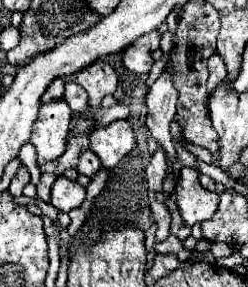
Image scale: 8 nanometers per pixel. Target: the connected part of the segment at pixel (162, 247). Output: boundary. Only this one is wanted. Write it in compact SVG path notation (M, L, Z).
M170 234L170 238L166 238L166 242L156 242L154 248L156 248L158 254L174 254L174 256L178 256L178 260L182 260L182 262L192 258L192 252L186 250L182 246L182 242L174 234Z

